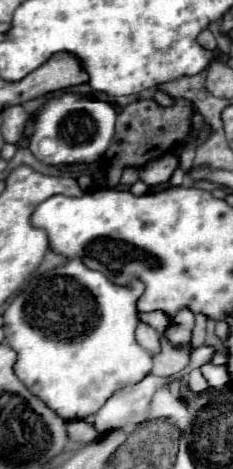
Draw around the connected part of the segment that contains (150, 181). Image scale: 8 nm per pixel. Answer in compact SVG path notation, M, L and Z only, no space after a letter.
M164 155L152 163L148 163L146 167L140 169L140 179L146 183L146 185L160 185L160 183L166 183L172 173L178 169L180 161L176 155Z

